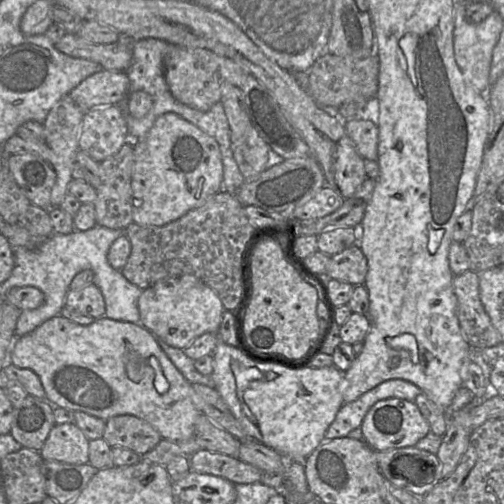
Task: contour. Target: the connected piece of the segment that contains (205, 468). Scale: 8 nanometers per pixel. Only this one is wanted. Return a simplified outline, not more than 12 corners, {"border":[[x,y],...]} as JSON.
{"border":[[199,450],[193,471],[234,484],[261,481],[262,471],[238,457]]}

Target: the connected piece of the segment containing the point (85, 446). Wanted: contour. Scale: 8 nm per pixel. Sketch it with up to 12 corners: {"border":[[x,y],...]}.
{"border":[[73,423],[56,424],[39,454],[88,464],[89,441]]}

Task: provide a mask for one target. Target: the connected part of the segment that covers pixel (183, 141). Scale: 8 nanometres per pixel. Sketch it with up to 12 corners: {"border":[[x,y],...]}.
{"border":[[178,114],[134,146],[134,224],[222,190],[217,141]]}

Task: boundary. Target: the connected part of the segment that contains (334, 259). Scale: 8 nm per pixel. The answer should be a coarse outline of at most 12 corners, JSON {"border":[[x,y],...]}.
{"border":[[358,246],[331,256],[325,278],[364,284],[366,257]]}

